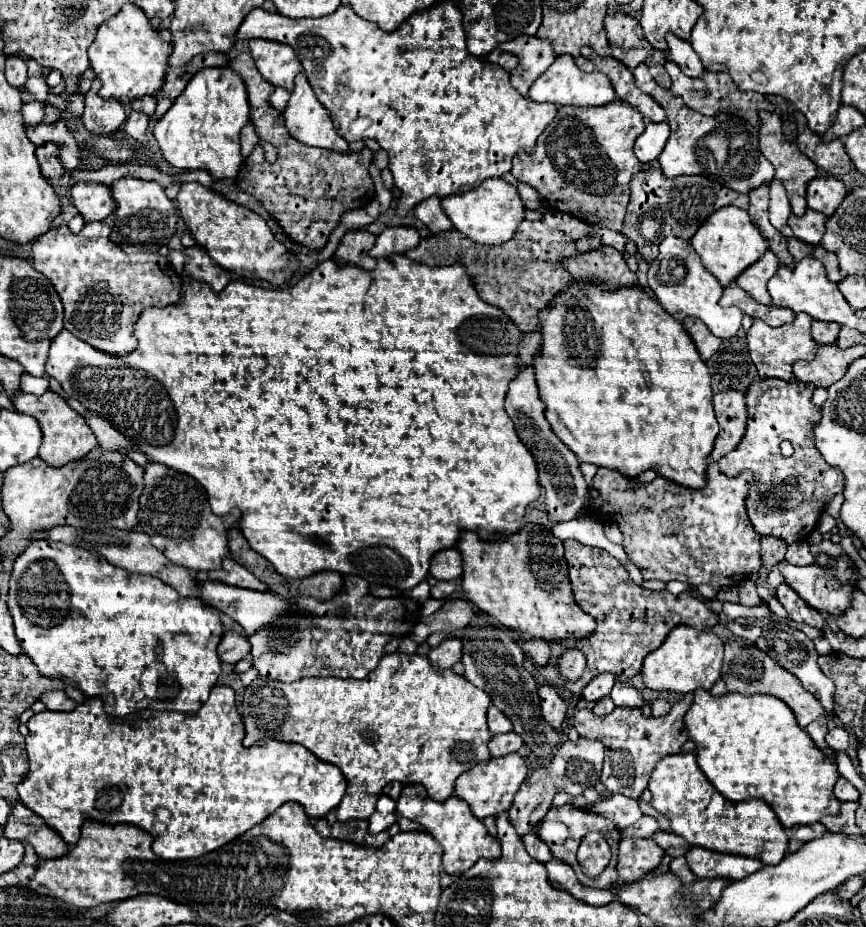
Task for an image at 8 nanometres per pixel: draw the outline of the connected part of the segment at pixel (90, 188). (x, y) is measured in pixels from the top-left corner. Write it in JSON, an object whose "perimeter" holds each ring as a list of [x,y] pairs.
{"perimeter":[[[77,182],[71,188],[71,198],[85,222],[105,220],[109,214],[115,212],[111,188],[99,182]]]}

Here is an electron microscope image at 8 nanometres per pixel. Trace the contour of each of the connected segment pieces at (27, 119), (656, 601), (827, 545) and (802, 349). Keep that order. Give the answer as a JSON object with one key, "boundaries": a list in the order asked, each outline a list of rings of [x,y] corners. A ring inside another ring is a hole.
{"boundaries":[[[[31,100],[29,104],[31,104],[31,106],[25,106],[25,112],[23,112],[23,122],[25,122],[25,126],[35,128],[35,126],[39,126],[39,124],[43,122],[47,104],[45,104],[45,102],[37,102],[37,100]]],[[[565,540],[565,560],[569,566],[569,578],[573,584],[575,602],[589,616],[597,620],[597,630],[583,640],[549,642],[551,658],[545,666],[537,666],[537,674],[555,688],[563,688],[569,690],[571,694],[581,696],[587,682],[601,672],[613,672],[617,676],[633,676],[641,672],[645,656],[663,644],[665,636],[671,632],[675,624],[687,624],[697,630],[707,630],[719,622],[717,614],[697,598],[673,596],[667,590],[653,592],[645,590],[643,586],[637,586],[629,578],[627,570],[609,552],[601,548],[585,546],[577,540]],[[567,646],[581,648],[587,656],[587,670],[581,676],[581,680],[575,684],[563,682],[555,670],[555,661]]],[[[824,539],[819,545],[810,546],[810,551],[815,557],[821,552],[829,554],[829,556],[834,558],[841,556],[843,553],[843,549],[840,544],[836,544],[831,540],[826,539]]],[[[797,314],[791,324],[783,326],[767,326],[763,320],[755,318],[753,326],[747,332],[747,344],[749,344],[749,356],[753,364],[757,366],[757,372],[761,378],[783,378],[783,380],[793,380],[791,366],[797,360],[811,360],[815,356],[817,342],[811,338],[811,318],[805,314]]]]}

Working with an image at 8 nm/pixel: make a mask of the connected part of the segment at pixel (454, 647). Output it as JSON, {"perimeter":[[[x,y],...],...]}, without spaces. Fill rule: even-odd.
{"perimeter":[[[451,638],[451,640],[435,646],[427,656],[429,656],[429,662],[437,668],[453,668],[457,662],[461,662],[463,640]]]}

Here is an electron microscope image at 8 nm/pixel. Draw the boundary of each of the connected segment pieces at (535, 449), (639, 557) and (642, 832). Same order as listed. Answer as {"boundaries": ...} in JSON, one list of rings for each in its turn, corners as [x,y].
{"boundaries":[[[[533,366],[517,368],[517,376],[509,382],[509,390],[505,396],[505,410],[515,424],[517,436],[523,440],[523,444],[529,448],[529,452],[537,462],[539,482],[545,488],[545,506],[549,518],[553,522],[563,522],[581,516],[589,506],[589,488],[579,470],[579,460],[573,456],[573,452],[565,448],[565,444],[561,444],[561,440],[557,440],[557,436],[549,428],[549,422],[543,416],[543,402],[537,392]]],[[[709,462],[705,472],[707,484],[699,490],[685,488],[673,480],[657,476],[649,484],[639,484],[637,478],[625,476],[617,470],[599,468],[593,476],[595,498],[595,518],[615,524],[623,532],[623,548],[629,554],[631,562],[641,570],[645,580],[681,580],[689,582],[693,588],[707,584],[715,590],[737,586],[743,578],[761,570],[759,558],[759,534],[753,530],[745,514],[745,496],[753,474],[741,472],[737,476],[725,476],[719,472],[717,462]]],[[[641,816],[637,824],[629,826],[623,836],[633,836],[633,838],[651,838],[659,830],[659,820],[653,816]]]]}

